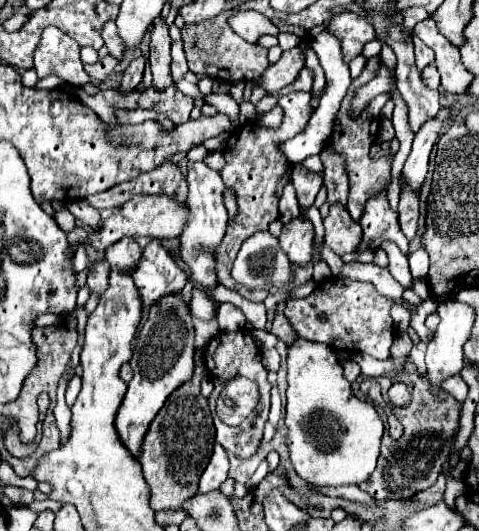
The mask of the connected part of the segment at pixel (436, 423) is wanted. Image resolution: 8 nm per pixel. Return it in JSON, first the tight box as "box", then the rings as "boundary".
{"box":[358,358,462,500],"boundary":[[[410,358],[406,360],[402,372],[398,372],[394,376],[382,376],[382,378],[378,378],[378,382],[382,386],[384,396],[394,382],[404,382],[412,390],[412,400],[410,400],[410,404],[394,410],[394,414],[398,416],[398,420],[404,426],[404,434],[398,440],[386,440],[382,444],[376,470],[372,472],[372,476],[366,482],[358,484],[358,488],[368,492],[376,500],[412,498],[414,494],[430,488],[436,482],[438,474],[442,472],[442,468],[452,452],[452,440],[460,428],[458,420],[460,420],[462,402],[454,400],[450,394],[434,396],[430,390],[430,380],[416,372],[416,366]]]}

